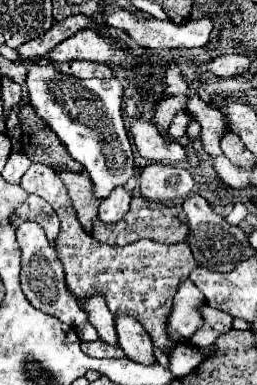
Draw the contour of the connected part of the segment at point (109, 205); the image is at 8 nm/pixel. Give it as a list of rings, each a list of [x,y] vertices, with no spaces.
[[[125,186],[113,188],[113,192],[99,206],[99,218],[103,222],[117,222],[117,220],[121,220],[127,214],[127,210],[129,210],[131,198],[133,198],[133,192],[127,190]]]

